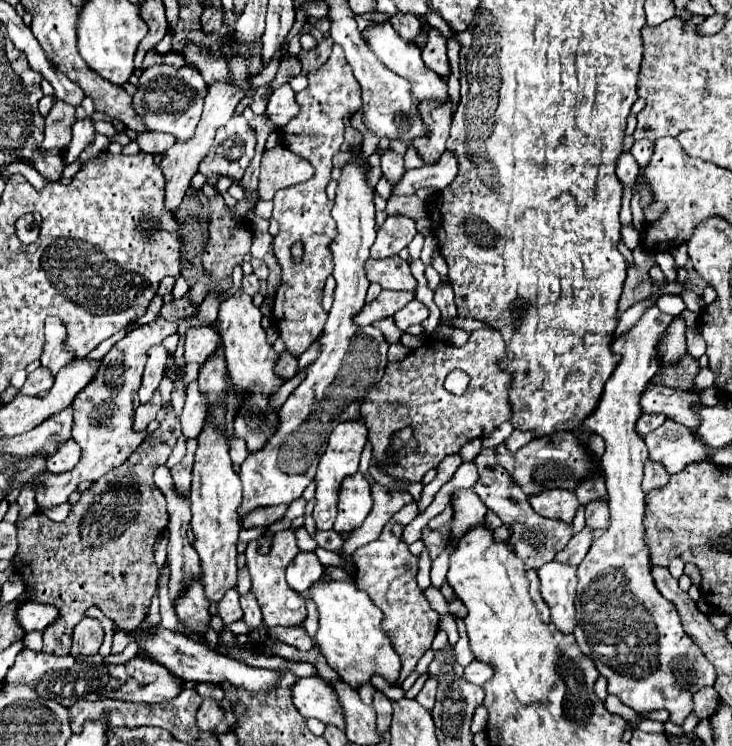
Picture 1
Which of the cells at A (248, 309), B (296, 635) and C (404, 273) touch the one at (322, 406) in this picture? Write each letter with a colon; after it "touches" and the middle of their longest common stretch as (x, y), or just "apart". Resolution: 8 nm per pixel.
A: touches (270, 436)
B: apart
C: touches (364, 271)

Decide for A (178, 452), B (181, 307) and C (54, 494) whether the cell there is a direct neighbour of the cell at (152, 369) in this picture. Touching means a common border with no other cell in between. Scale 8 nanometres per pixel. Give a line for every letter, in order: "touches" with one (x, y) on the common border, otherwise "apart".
A: apart
B: apart
C: touches (143, 370)

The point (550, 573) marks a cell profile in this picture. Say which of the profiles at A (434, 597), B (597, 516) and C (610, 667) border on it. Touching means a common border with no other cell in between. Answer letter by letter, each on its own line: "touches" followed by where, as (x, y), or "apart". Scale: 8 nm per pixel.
A: apart
B: apart
C: touches (574, 601)

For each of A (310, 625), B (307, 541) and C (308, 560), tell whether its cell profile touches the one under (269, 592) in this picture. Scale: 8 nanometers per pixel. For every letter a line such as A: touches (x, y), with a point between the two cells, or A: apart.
A: touches (307, 611)
B: touches (296, 540)
C: touches (286, 578)

